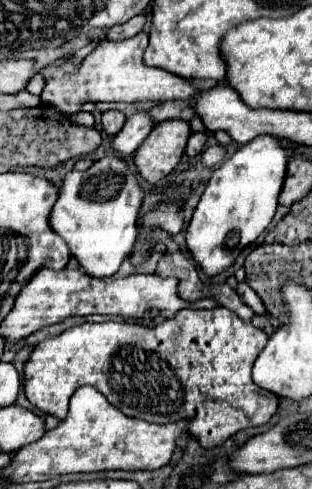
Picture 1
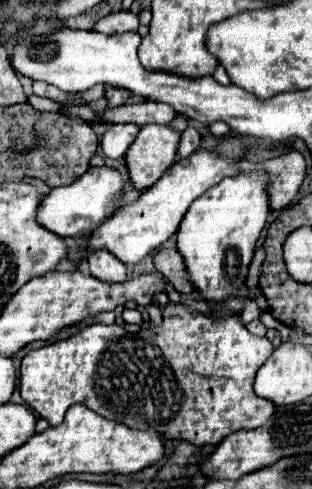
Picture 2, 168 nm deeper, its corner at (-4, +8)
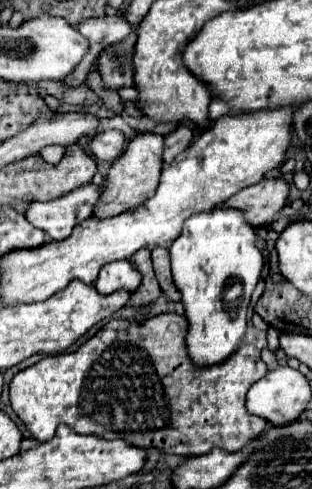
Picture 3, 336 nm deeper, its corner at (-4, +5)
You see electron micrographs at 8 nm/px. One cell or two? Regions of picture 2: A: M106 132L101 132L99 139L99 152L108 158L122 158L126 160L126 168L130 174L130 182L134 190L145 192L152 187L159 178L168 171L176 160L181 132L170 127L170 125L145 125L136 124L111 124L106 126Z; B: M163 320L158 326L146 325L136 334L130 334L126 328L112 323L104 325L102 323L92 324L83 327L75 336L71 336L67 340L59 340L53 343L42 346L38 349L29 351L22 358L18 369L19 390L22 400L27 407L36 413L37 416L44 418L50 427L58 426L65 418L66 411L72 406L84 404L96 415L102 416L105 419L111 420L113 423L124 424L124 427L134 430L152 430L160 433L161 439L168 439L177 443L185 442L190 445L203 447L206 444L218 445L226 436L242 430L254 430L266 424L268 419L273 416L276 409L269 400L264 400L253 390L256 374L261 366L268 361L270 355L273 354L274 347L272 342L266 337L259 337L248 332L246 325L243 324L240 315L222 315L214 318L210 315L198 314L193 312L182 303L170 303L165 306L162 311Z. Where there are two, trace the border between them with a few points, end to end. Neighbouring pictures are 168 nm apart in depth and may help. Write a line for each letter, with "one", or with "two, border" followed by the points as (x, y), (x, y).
A: two, border (140, 127), (133, 141), (124, 155)
B: one

